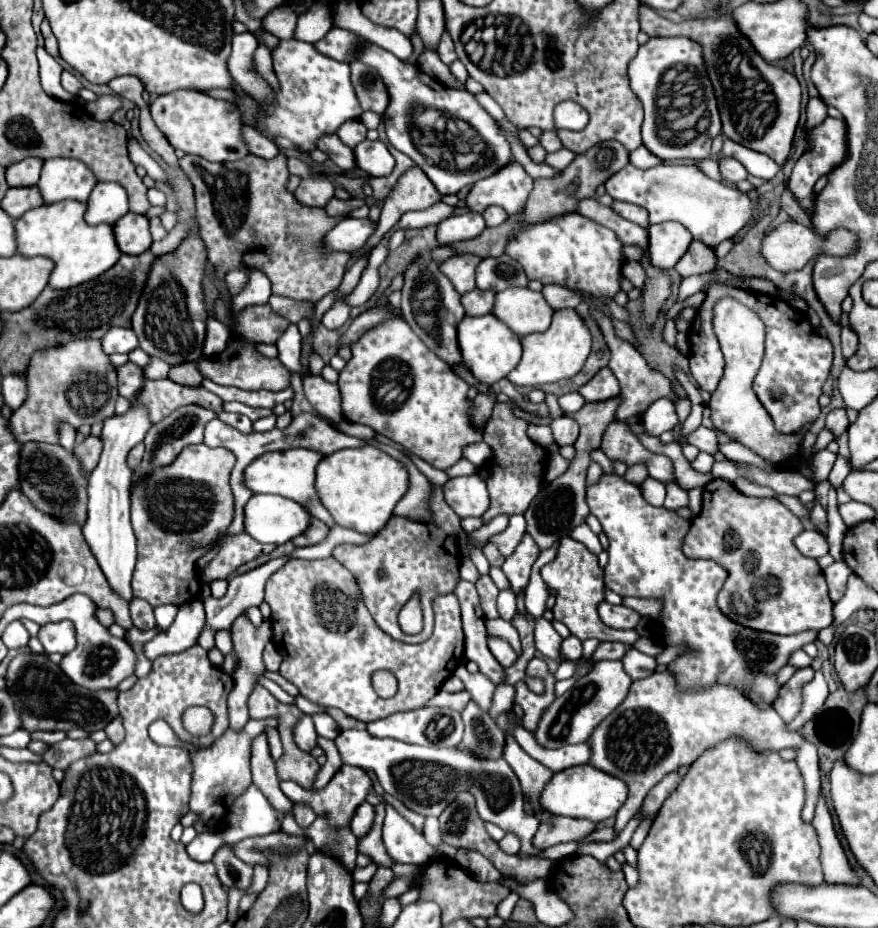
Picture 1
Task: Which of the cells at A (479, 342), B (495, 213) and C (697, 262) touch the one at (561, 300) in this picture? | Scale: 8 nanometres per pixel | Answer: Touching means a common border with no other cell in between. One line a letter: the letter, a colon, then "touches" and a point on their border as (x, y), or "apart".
A: apart
B: apart
C: apart

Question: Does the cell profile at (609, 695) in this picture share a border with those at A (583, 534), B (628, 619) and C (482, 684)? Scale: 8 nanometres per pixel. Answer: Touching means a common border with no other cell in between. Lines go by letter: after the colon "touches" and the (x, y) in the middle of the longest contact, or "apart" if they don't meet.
A: apart
B: apart
C: apart

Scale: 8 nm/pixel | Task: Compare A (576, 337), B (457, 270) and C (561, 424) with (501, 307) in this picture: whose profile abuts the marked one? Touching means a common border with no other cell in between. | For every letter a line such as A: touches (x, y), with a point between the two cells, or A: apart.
A: touches (541, 331)
B: apart
C: apart

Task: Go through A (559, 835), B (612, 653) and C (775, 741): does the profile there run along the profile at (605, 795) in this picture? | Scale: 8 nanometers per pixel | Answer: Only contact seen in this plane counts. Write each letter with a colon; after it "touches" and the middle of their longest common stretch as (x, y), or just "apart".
A: touches (575, 817)
B: apart
C: touches (619, 779)

